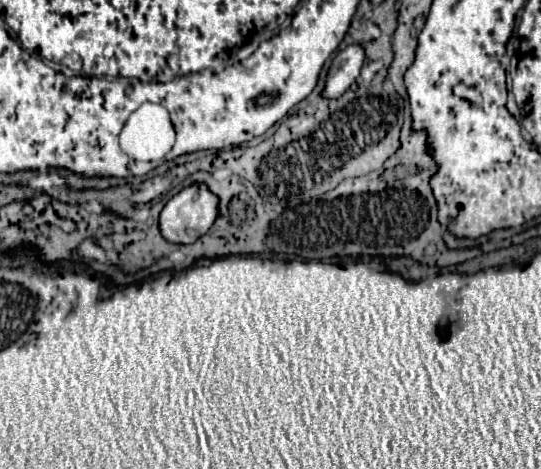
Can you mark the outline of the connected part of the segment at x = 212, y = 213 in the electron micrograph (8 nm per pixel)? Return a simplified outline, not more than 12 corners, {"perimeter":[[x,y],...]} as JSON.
{"perimeter":[[191,184],[163,208],[159,228],[193,244],[219,216],[219,198]]}

